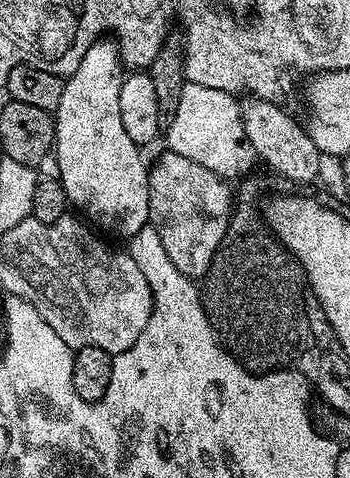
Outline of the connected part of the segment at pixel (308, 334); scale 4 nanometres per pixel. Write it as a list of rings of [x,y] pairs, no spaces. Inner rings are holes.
[[[244,185],[238,189],[238,200],[235,202],[232,210],[232,221],[228,225],[226,235],[222,239],[222,243],[218,247],[218,251],[214,255],[214,259],[210,263],[208,273],[202,278],[202,304],[204,313],[208,317],[208,324],[210,328],[216,333],[216,339],[219,344],[223,345],[226,352],[232,356],[243,368],[247,369],[249,374],[252,375],[271,375],[277,369],[286,369],[295,366],[295,361],[307,351],[312,345],[312,325],[308,322],[308,305],[304,302],[304,293],[306,297],[306,278],[304,269],[297,263],[292,252],[282,244],[276,236],[272,234],[264,218],[261,210],[256,209],[256,196],[260,193],[260,189],[256,185]]]

